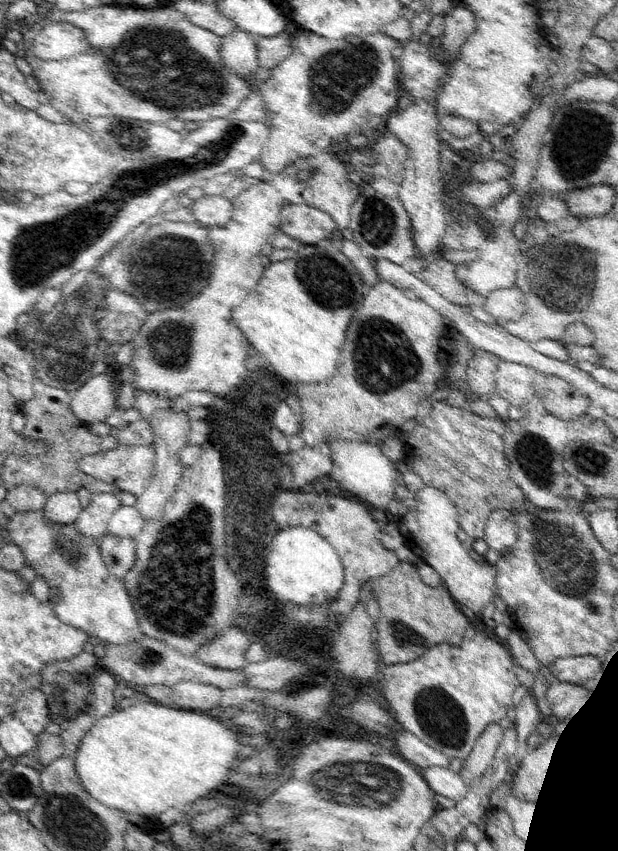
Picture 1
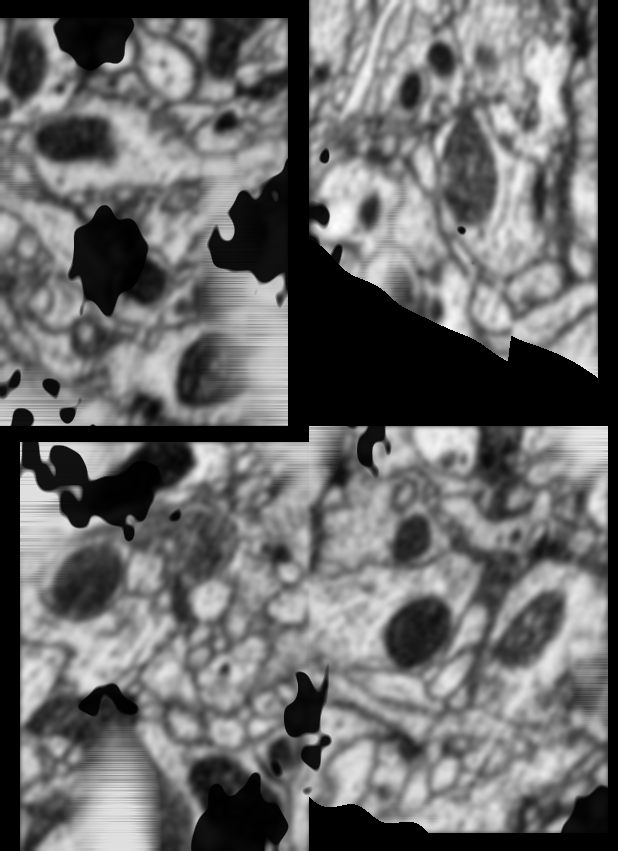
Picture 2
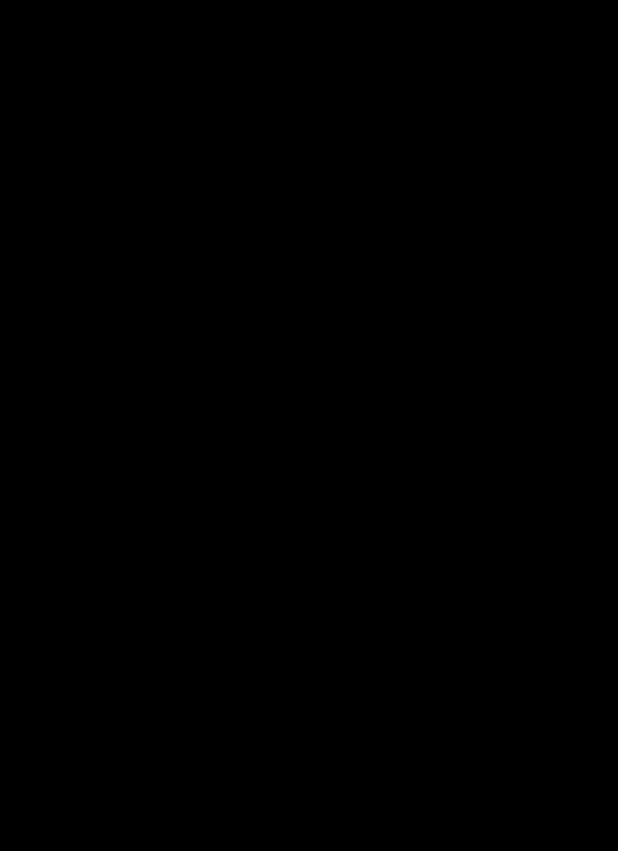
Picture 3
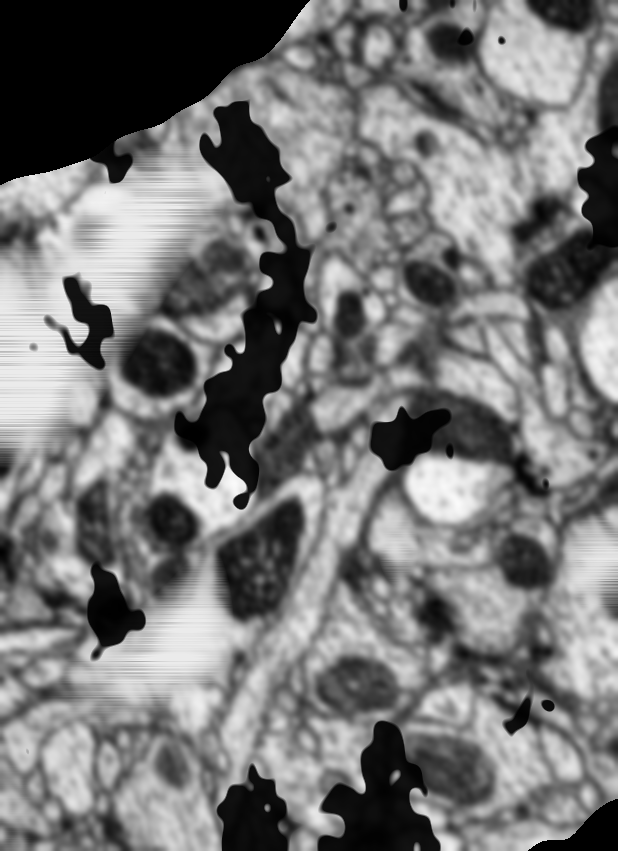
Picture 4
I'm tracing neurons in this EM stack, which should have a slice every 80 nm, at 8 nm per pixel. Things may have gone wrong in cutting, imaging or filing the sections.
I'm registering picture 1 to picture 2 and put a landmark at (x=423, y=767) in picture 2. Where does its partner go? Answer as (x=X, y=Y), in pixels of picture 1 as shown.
(x=486, y=850)

